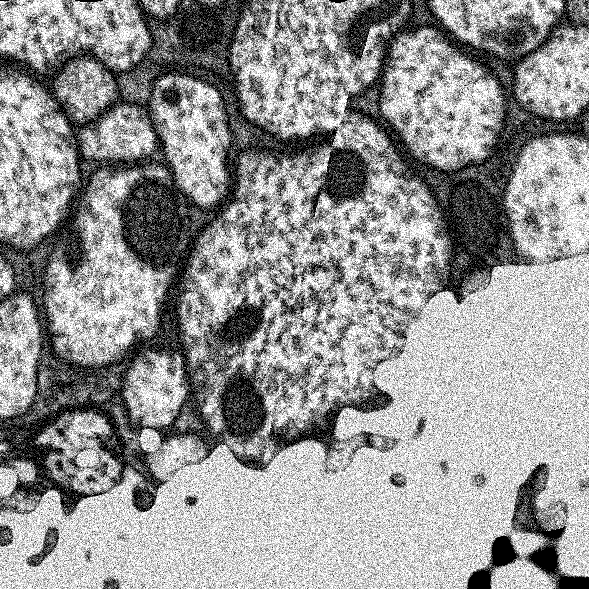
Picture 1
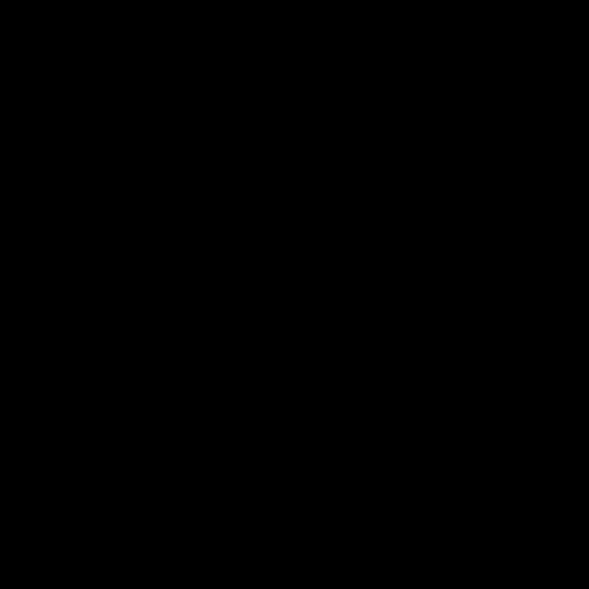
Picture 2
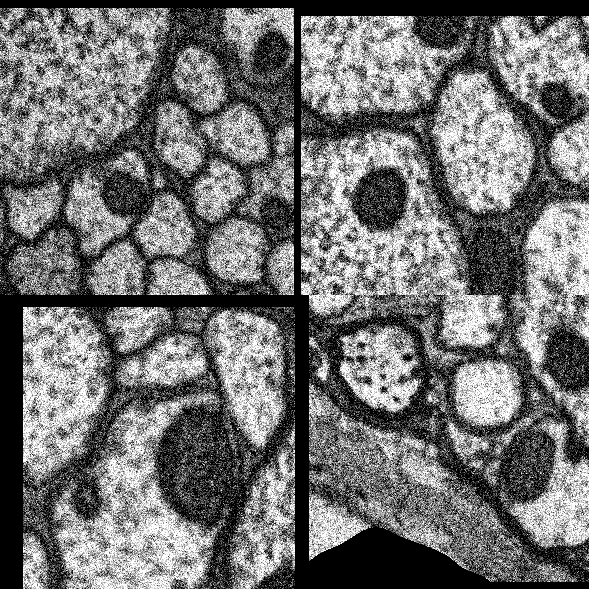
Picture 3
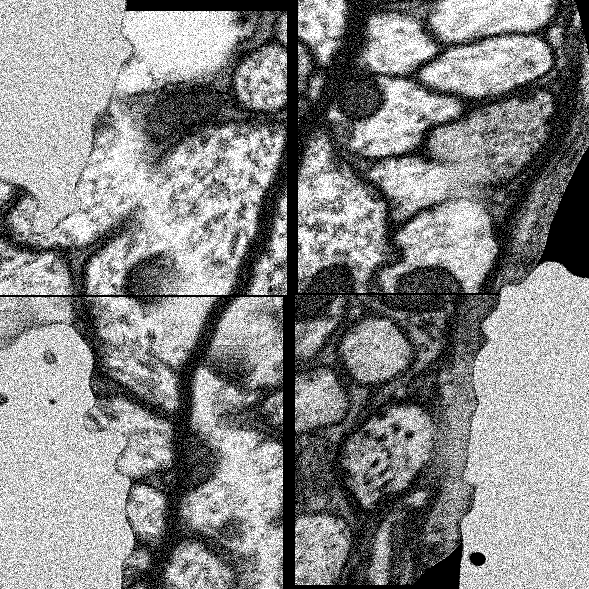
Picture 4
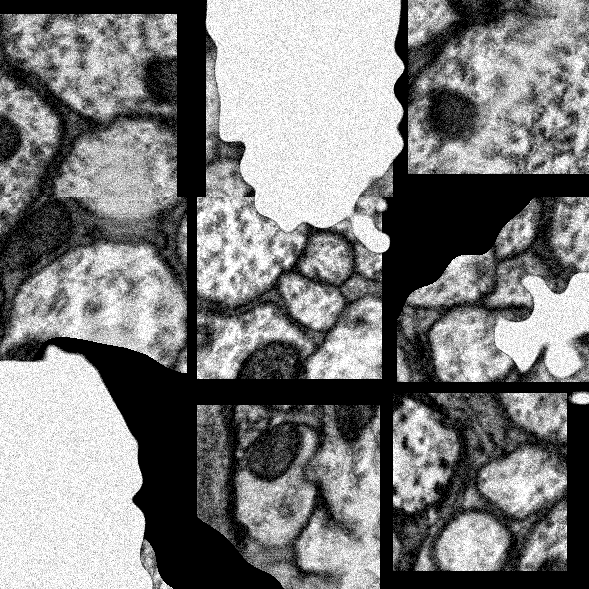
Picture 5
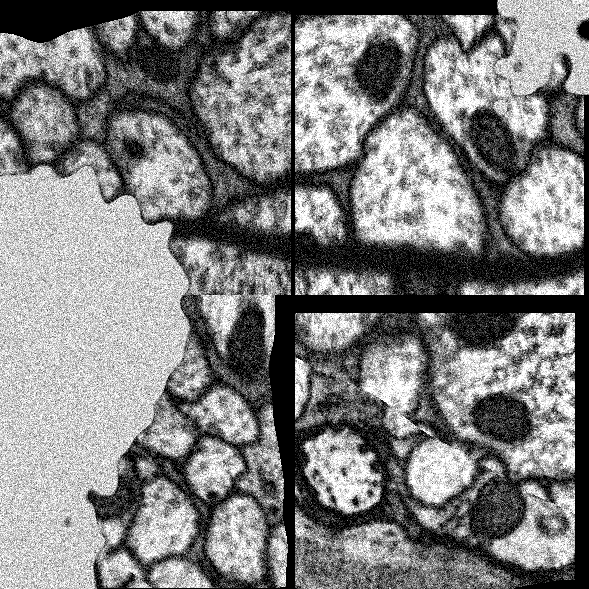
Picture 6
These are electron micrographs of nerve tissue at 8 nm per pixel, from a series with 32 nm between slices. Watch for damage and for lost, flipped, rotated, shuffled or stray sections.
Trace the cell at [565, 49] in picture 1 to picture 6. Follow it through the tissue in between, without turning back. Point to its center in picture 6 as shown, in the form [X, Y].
[552, 215]

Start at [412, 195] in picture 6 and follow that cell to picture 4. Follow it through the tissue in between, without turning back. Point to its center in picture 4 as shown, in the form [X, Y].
[89, 183]

